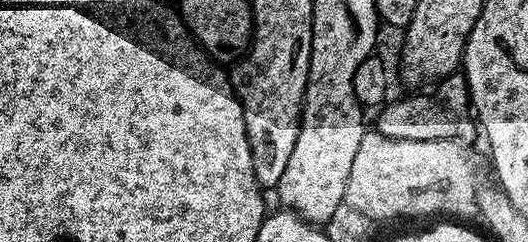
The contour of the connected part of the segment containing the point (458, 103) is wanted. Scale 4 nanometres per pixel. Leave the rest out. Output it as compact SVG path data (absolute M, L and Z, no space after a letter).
M461 73L447 75L441 80L442 99L429 99L426 95L410 95L407 99L398 99L395 103L387 102L377 112L378 123L376 129L384 137L392 137L396 141L440 141L452 139L455 141L467 141L476 132L476 123L471 115L470 91L466 88L466 77Z

